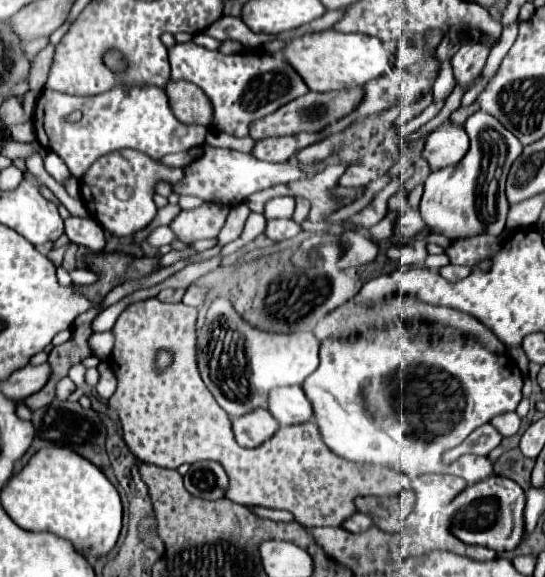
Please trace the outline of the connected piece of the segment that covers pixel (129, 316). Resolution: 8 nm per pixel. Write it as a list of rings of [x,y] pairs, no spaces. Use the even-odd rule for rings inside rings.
[[[157,297],[139,301],[129,305],[117,319],[113,327],[115,345],[109,355],[109,367],[117,377],[117,391],[111,395],[109,405],[119,411],[119,423],[123,429],[123,439],[129,449],[145,463],[153,463],[167,469],[177,469],[183,463],[195,463],[213,459],[223,465],[229,475],[227,499],[251,505],[251,507],[269,507],[269,509],[285,509],[293,513],[293,517],[305,527],[341,527],[347,517],[351,517],[355,509],[355,497],[359,495],[397,495],[401,491],[399,473],[389,469],[389,479],[377,485],[361,485],[361,493],[355,493],[355,463],[335,455],[323,443],[319,429],[315,423],[281,427],[267,443],[255,449],[243,449],[231,431],[231,419],[227,413],[215,403],[211,391],[203,383],[199,375],[199,367],[195,363],[195,323],[197,309],[183,303],[163,303]],[[157,349],[171,349],[173,365],[165,371],[157,371],[153,367],[153,357]]]

